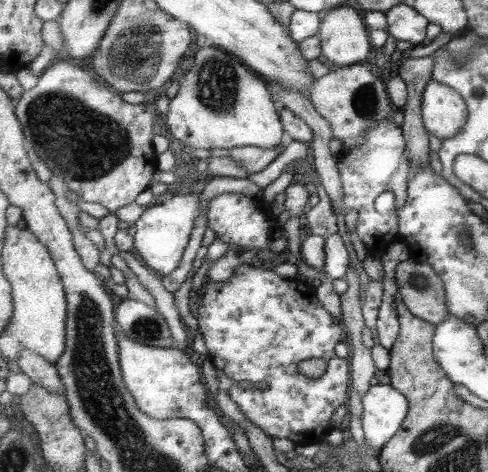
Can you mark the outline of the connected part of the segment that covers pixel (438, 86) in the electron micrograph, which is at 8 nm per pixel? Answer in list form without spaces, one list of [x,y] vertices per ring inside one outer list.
[[[431,78],[425,90],[425,126],[441,140],[459,134],[469,120],[469,102],[449,84]]]

